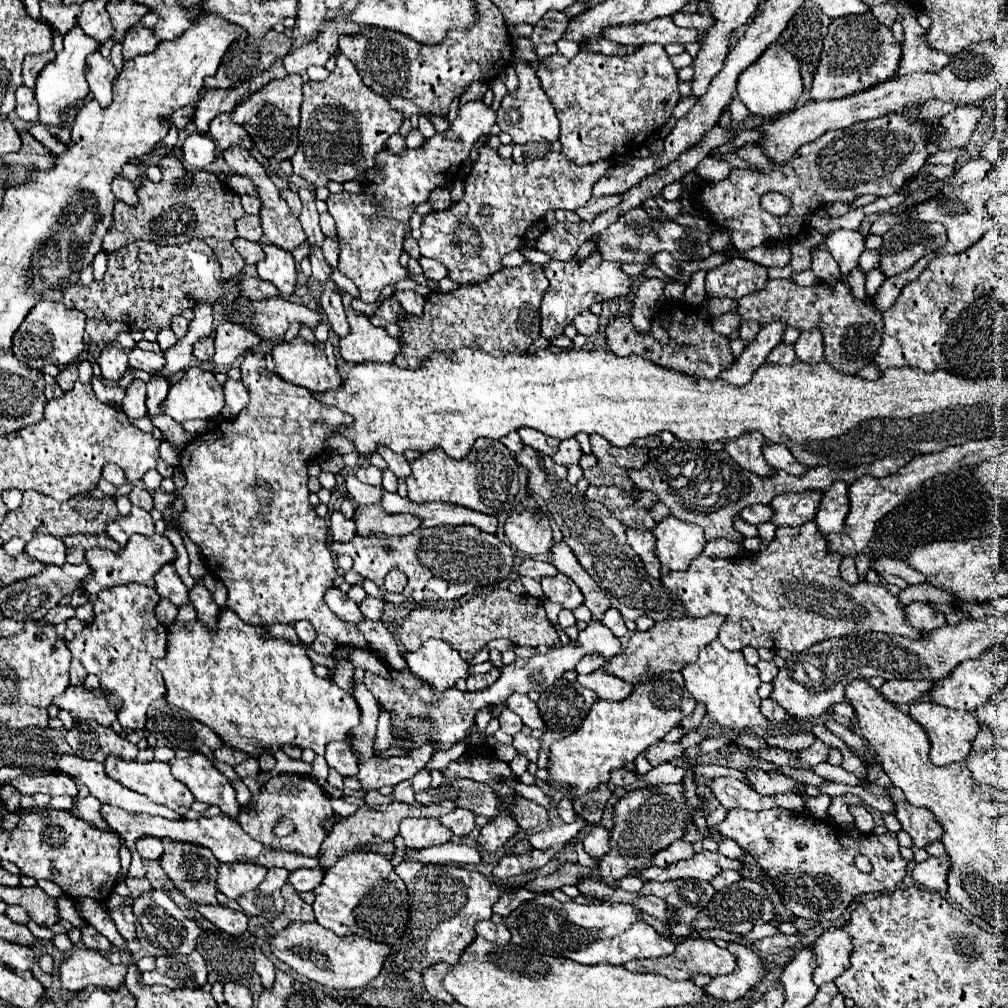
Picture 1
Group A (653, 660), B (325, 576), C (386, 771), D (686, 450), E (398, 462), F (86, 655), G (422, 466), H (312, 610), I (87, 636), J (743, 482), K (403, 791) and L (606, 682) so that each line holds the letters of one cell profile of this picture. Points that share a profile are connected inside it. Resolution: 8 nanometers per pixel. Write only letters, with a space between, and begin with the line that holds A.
A
B H
C
D J
E
F I
G
K
L

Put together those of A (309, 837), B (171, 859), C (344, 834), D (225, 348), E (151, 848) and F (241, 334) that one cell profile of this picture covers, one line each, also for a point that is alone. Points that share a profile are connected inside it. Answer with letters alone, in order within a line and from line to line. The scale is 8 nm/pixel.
A
B
C
D F
E

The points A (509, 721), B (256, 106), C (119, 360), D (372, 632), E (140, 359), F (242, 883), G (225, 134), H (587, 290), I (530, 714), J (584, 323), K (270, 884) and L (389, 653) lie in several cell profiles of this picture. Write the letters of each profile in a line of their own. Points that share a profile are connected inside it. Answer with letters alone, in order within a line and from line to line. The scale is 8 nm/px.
A
B
C
D L
E
F
G
H
I
J
K

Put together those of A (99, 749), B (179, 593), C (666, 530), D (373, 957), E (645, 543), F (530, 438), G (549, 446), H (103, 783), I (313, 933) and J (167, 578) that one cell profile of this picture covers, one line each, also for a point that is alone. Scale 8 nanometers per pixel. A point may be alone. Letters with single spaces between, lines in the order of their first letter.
A
B J
C
D I
E
F G
H

